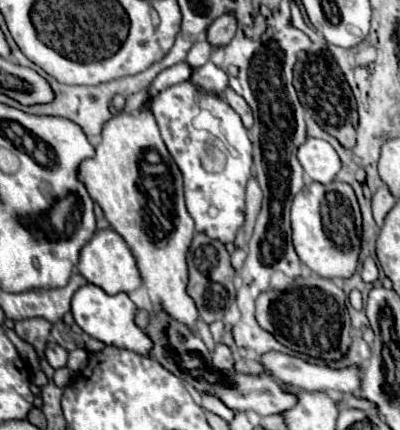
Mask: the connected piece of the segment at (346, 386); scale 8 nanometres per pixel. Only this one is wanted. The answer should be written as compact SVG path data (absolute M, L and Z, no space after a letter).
M281 352L263 354L259 360L275 378L307 392L357 392L361 388L361 370L357 366L329 368Z

